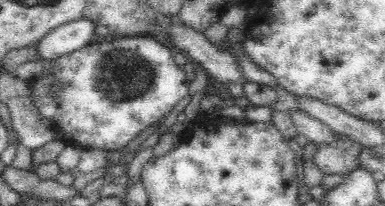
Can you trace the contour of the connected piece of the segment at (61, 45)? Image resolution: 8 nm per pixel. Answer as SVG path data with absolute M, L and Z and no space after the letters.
M77 19L52 29L36 42L37 55L41 60L53 62L56 57L91 44L95 37L97 23L90 19Z

